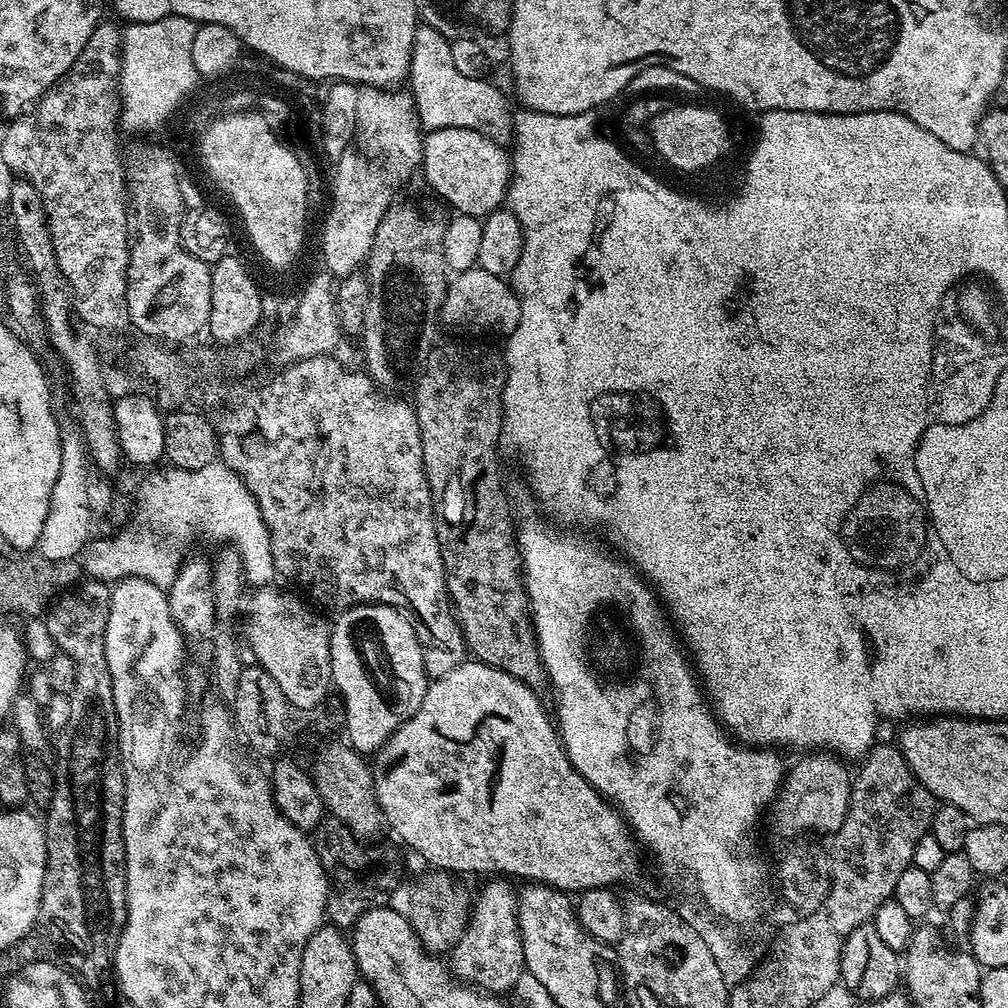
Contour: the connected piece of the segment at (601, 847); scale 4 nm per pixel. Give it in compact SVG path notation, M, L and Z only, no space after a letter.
M472 658L463 664L459 664L454 670L450 670L450 674L445 676L435 677L429 683L428 692L424 695L424 701L422 706L408 719L406 723L401 726L399 730L390 738L383 746L382 751L379 753L378 759L384 769L381 772L375 773L376 778L376 794L380 797L380 811L383 819L388 820L396 827L396 836L405 844L408 848L413 848L422 859L428 864L433 864L433 869L442 871L444 873L459 874L458 872L492 872L488 874L499 874L504 878L513 878L512 876L521 876L524 882L535 882L538 884L544 884L548 888L556 888L559 892L566 892L569 894L581 894L586 891L590 891L592 888L607 888L611 889L613 886L624 886L632 880L640 872L640 856L636 853L638 849L638 841L631 828L628 827L625 819L620 814L619 808L615 804L604 799L595 788L590 786L590 782L586 782L586 778L582 778L582 774L578 774L578 770L574 770L574 766L570 762L570 758L564 752L558 735L557 725L554 723L553 717L544 713L544 708L540 705L541 697L537 693L533 692L531 688L526 687L518 678L514 678L510 674L506 674L502 670L498 670L494 666L489 664L482 664L479 660Z

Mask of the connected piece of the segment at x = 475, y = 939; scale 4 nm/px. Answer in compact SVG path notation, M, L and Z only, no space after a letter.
M492 878L480 892L471 909L471 920L468 928L455 946L456 961L451 961L450 967L457 980L465 981L485 992L508 994L512 987L519 985L526 975L524 966L524 940L520 936L520 910L518 907L517 889L512 889L507 879Z

